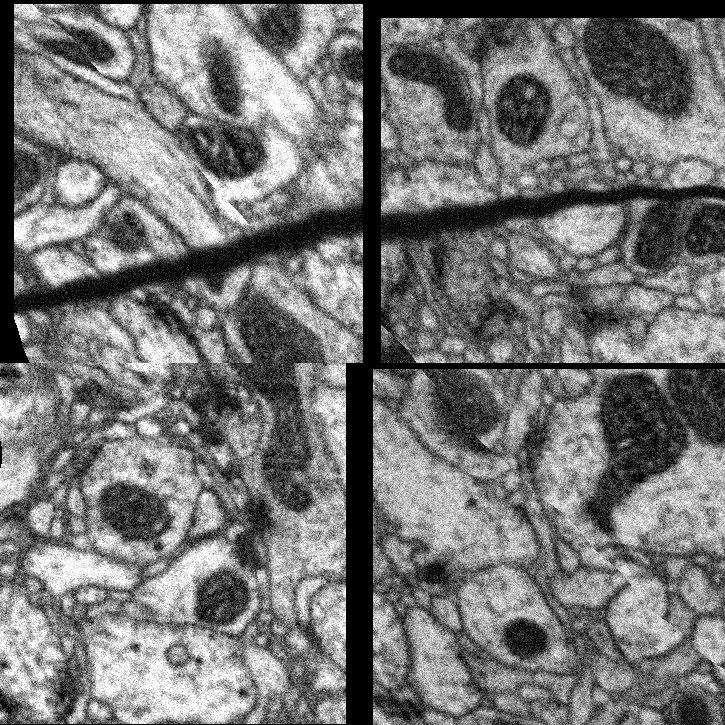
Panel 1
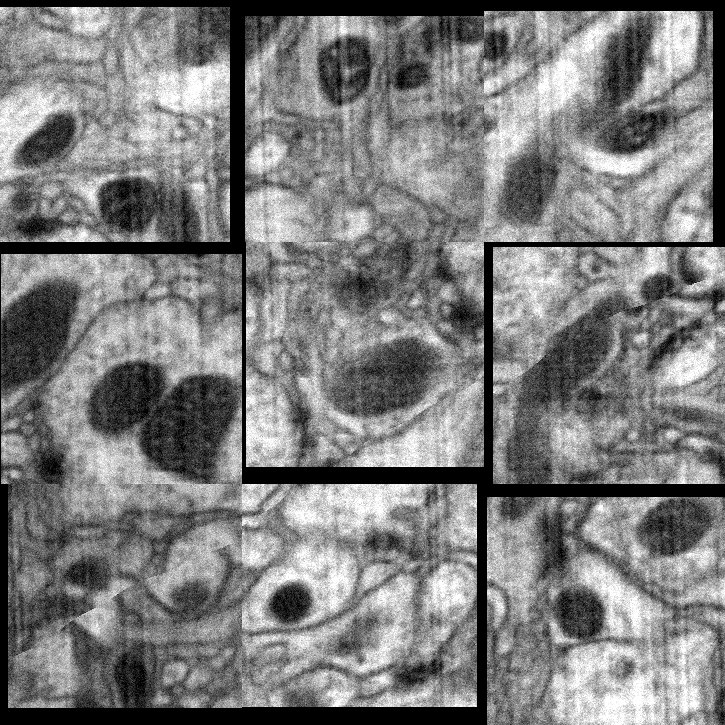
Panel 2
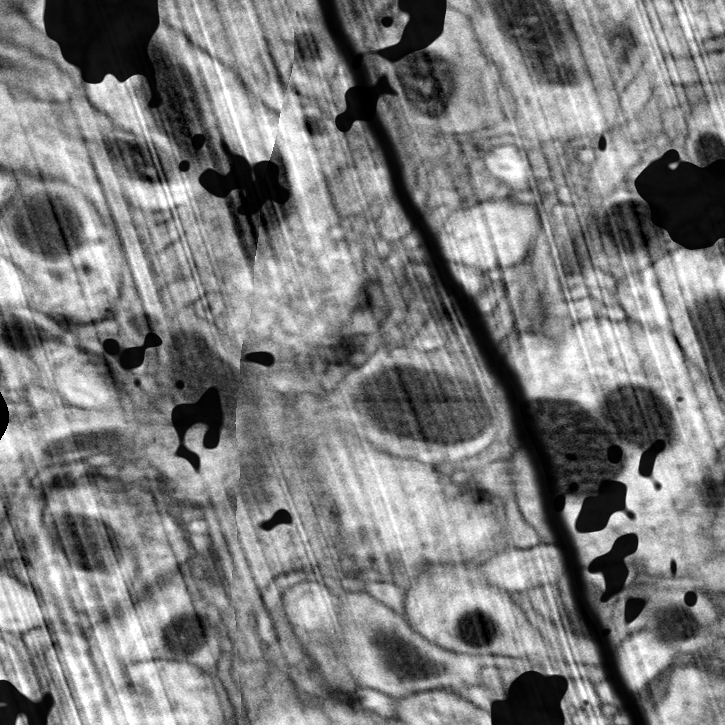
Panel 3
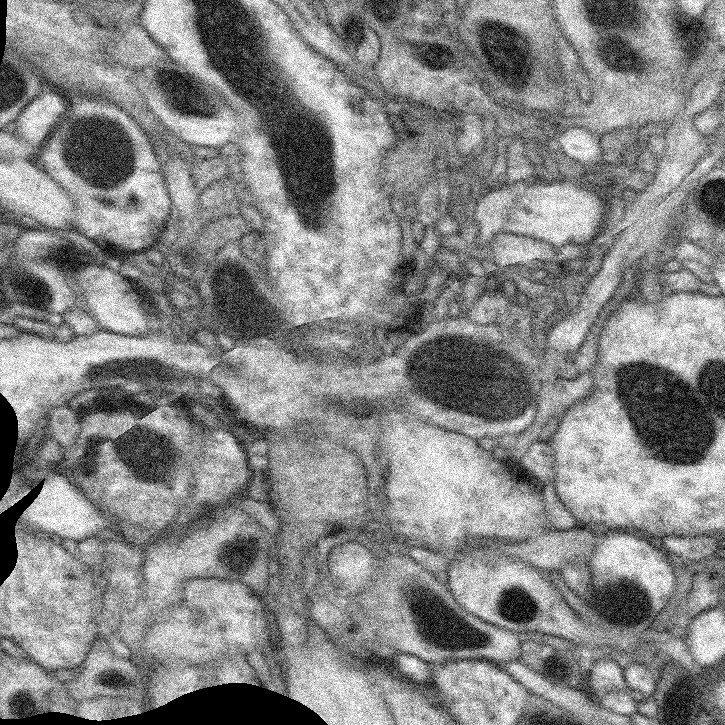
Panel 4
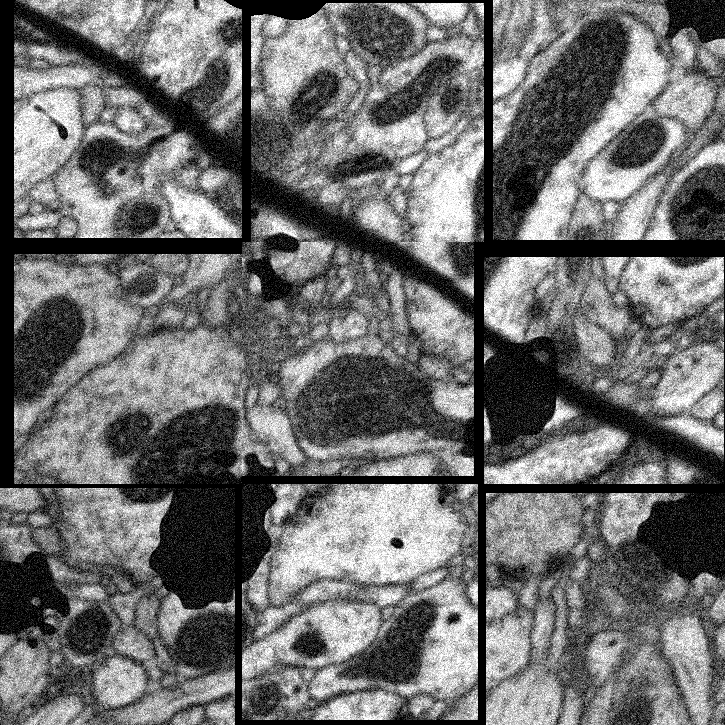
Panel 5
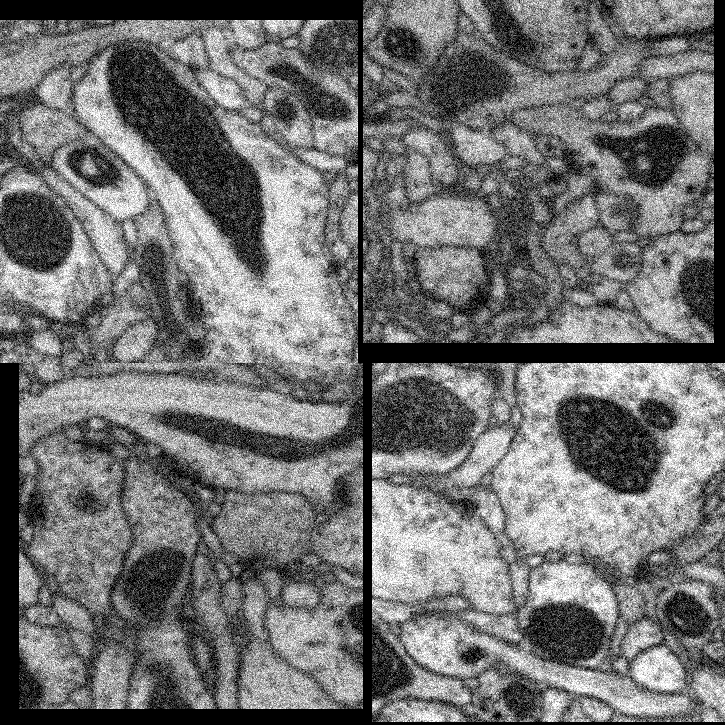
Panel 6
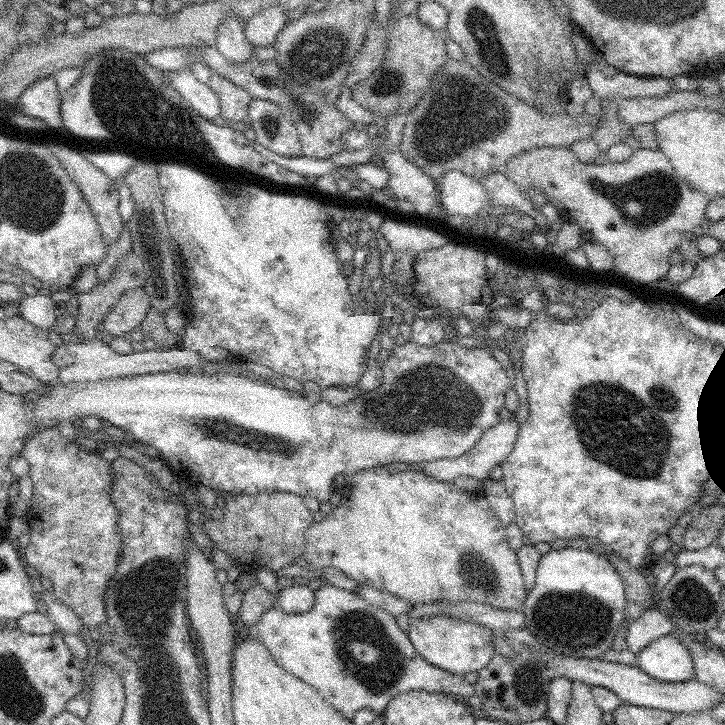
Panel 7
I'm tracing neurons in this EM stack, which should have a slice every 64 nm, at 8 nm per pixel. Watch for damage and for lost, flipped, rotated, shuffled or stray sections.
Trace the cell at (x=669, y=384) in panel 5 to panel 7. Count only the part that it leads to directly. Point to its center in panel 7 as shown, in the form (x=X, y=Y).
(x=14, y=339)

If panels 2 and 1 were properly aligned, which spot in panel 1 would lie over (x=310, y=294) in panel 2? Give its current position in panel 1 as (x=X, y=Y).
(x=538, y=324)

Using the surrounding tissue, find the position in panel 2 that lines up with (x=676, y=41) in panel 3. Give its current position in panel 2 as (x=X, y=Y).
(x=98, y=19)

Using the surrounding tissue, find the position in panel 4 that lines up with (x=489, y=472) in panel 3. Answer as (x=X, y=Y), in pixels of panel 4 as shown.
(x=528, y=452)

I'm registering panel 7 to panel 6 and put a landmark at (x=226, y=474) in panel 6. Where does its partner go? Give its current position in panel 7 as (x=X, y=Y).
(x=225, y=474)

